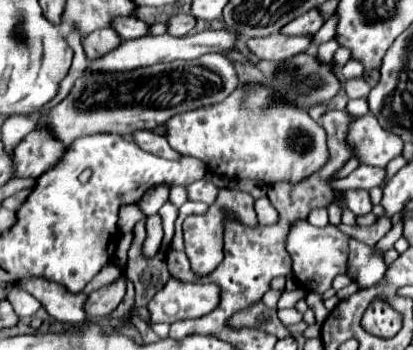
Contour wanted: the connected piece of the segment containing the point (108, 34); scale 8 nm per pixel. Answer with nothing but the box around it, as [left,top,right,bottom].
[83,28,121,60]

